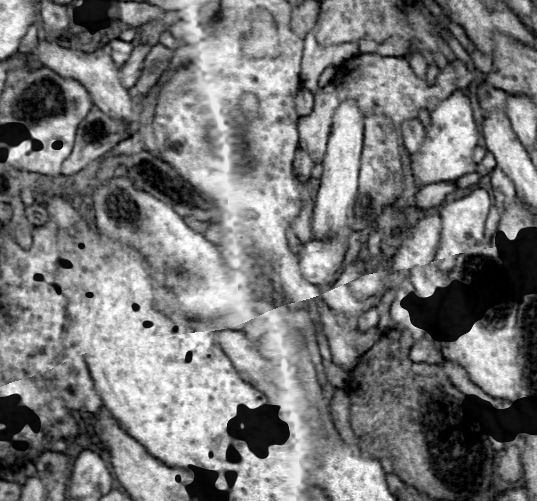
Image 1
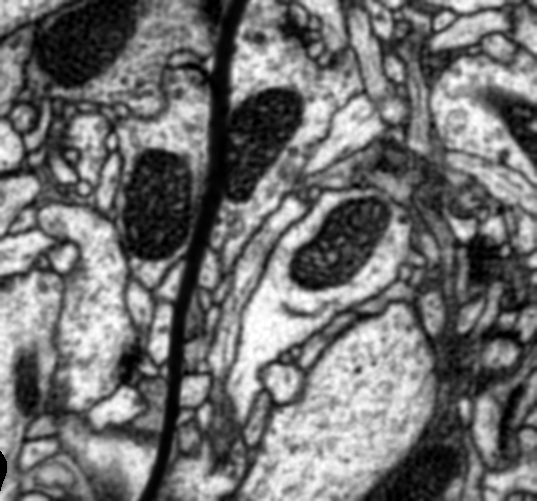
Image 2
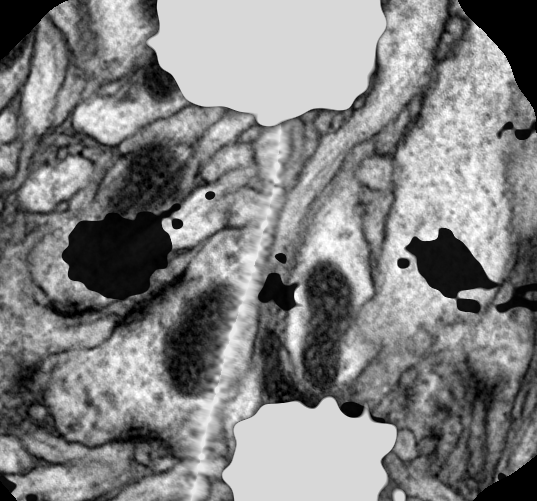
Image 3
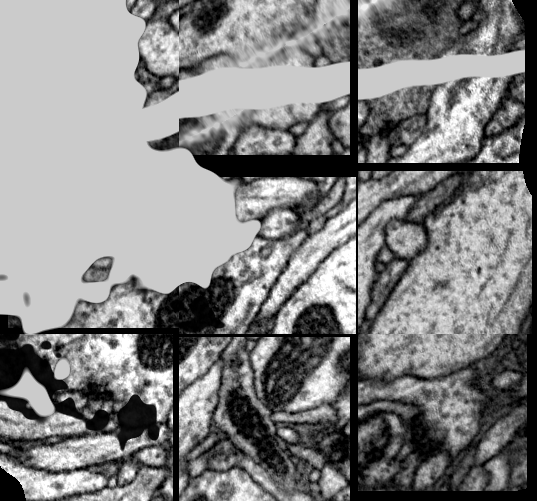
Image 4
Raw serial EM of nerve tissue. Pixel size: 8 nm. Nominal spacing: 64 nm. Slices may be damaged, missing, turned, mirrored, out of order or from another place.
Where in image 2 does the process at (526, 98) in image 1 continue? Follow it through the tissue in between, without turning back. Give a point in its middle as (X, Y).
(7, 151)

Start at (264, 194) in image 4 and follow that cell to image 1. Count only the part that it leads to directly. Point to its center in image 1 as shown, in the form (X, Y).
(340, 182)

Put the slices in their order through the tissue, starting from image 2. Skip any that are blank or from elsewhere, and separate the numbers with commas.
2, 4, 3, 1

